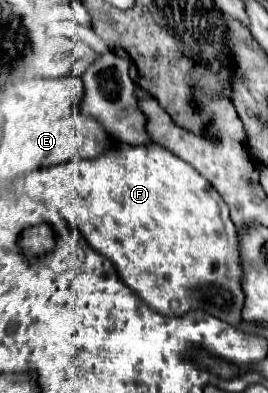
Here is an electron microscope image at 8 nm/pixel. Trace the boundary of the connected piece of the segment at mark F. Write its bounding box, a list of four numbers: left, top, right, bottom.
[25,144,245,326]

